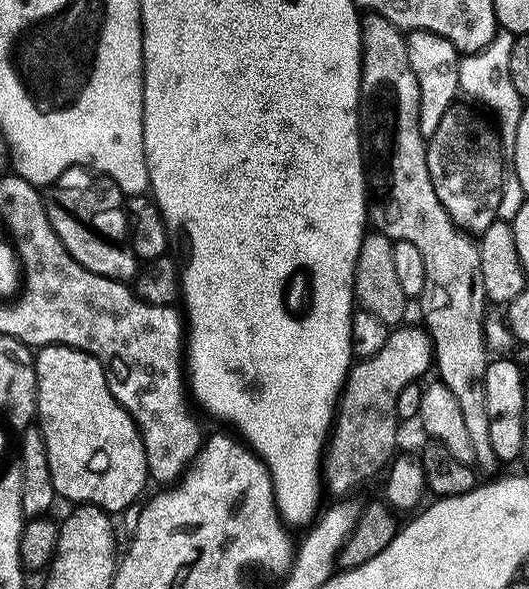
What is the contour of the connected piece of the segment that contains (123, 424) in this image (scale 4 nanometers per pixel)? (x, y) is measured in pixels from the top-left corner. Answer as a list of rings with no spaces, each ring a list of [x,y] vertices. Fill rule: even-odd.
[[[49,345],[36,354],[35,360],[37,362],[37,421],[47,447],[47,459],[51,463],[51,479],[55,483],[55,491],[58,498],[65,500],[66,497],[69,501],[77,501],[73,503],[76,503],[78,506],[94,505],[105,510],[110,515],[118,515],[117,513],[123,512],[124,509],[131,508],[144,495],[145,488],[151,485],[147,451],[141,438],[141,432],[138,431],[137,425],[133,421],[133,416],[118,403],[115,395],[111,395],[109,375],[105,366],[90,353],[84,353],[66,345]]]

